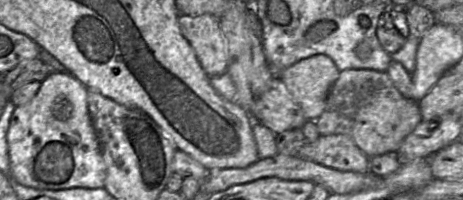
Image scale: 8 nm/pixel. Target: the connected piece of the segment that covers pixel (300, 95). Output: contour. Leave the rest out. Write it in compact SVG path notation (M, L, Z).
M317 54L285 68L274 77L280 78L308 121L316 120L323 112L339 73L331 58Z

